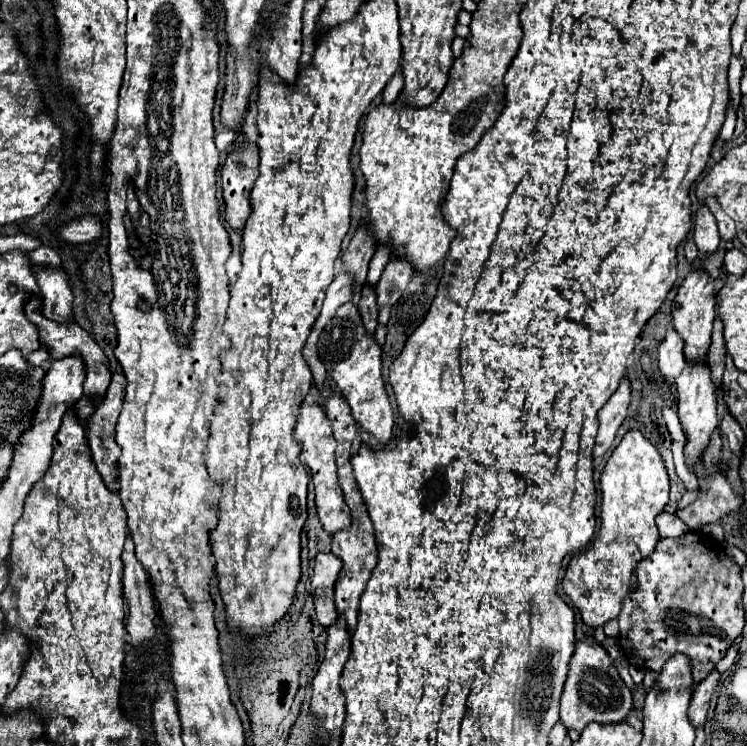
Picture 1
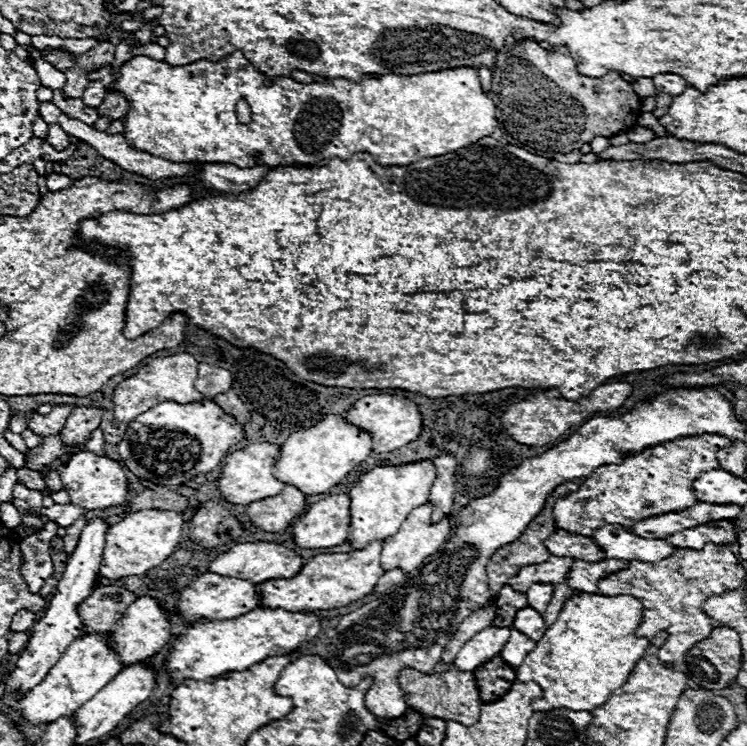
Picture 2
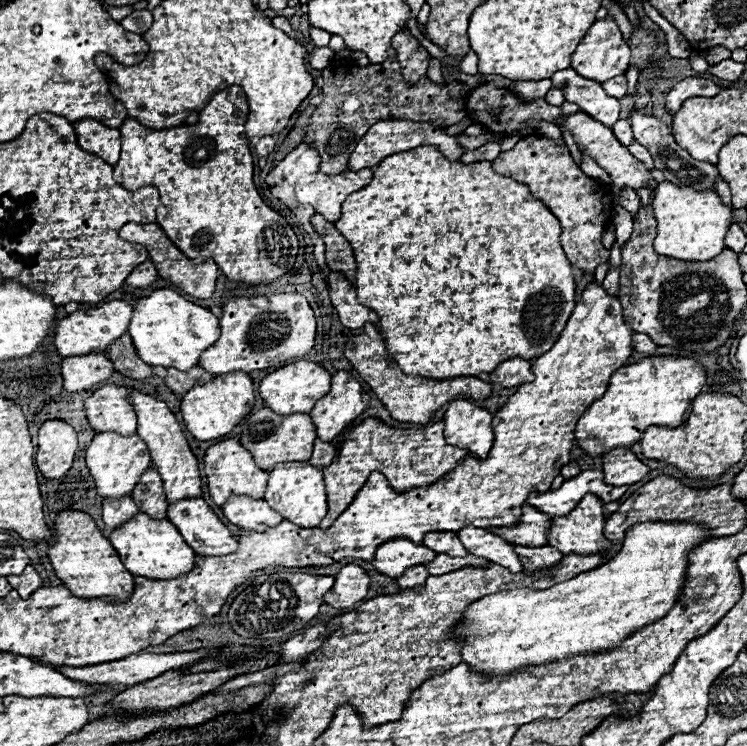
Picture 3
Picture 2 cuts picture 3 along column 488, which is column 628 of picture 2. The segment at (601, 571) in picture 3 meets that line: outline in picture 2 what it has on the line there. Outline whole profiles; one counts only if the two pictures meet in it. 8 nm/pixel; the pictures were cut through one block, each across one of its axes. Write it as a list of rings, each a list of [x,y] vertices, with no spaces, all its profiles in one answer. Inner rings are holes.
[[[574,594],[564,602],[564,610],[560,610],[558,620],[548,628],[544,640],[536,644],[536,648],[524,658],[524,664],[516,668],[516,676],[522,682],[534,680],[542,686],[543,696],[532,701],[535,712],[550,711],[552,708],[570,708],[570,710],[594,710],[602,706],[630,676],[636,662],[644,656],[650,640],[636,636],[636,628],[640,626],[644,608],[640,600],[628,594],[620,596],[602,596],[602,594]]]

